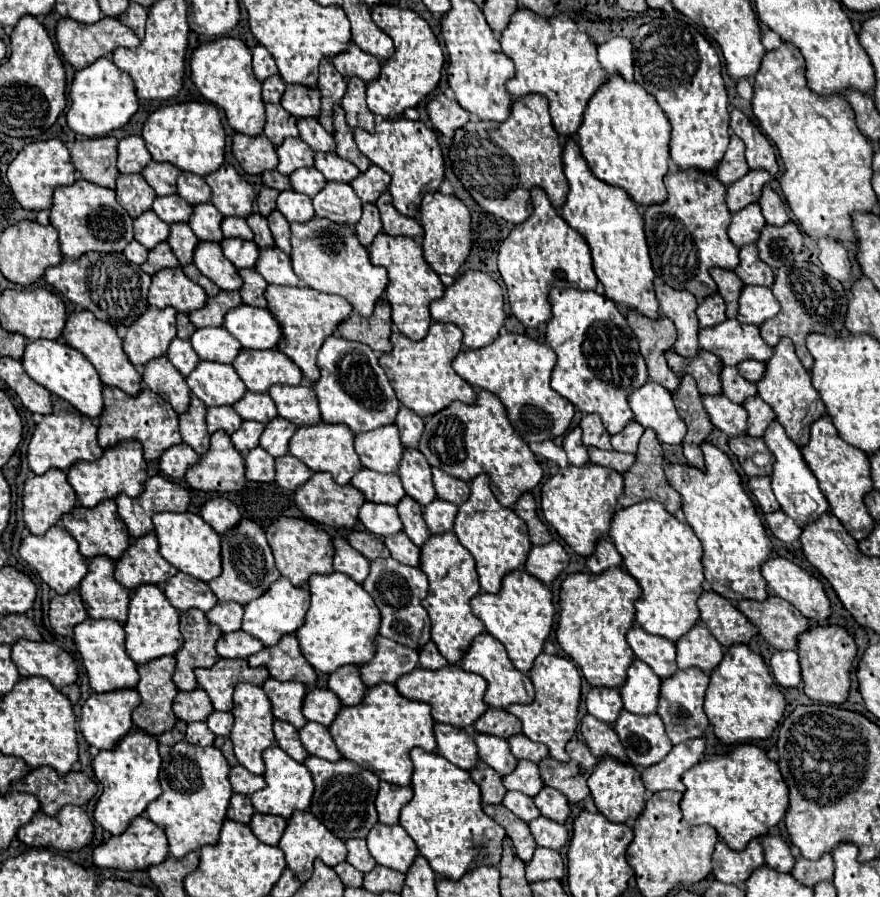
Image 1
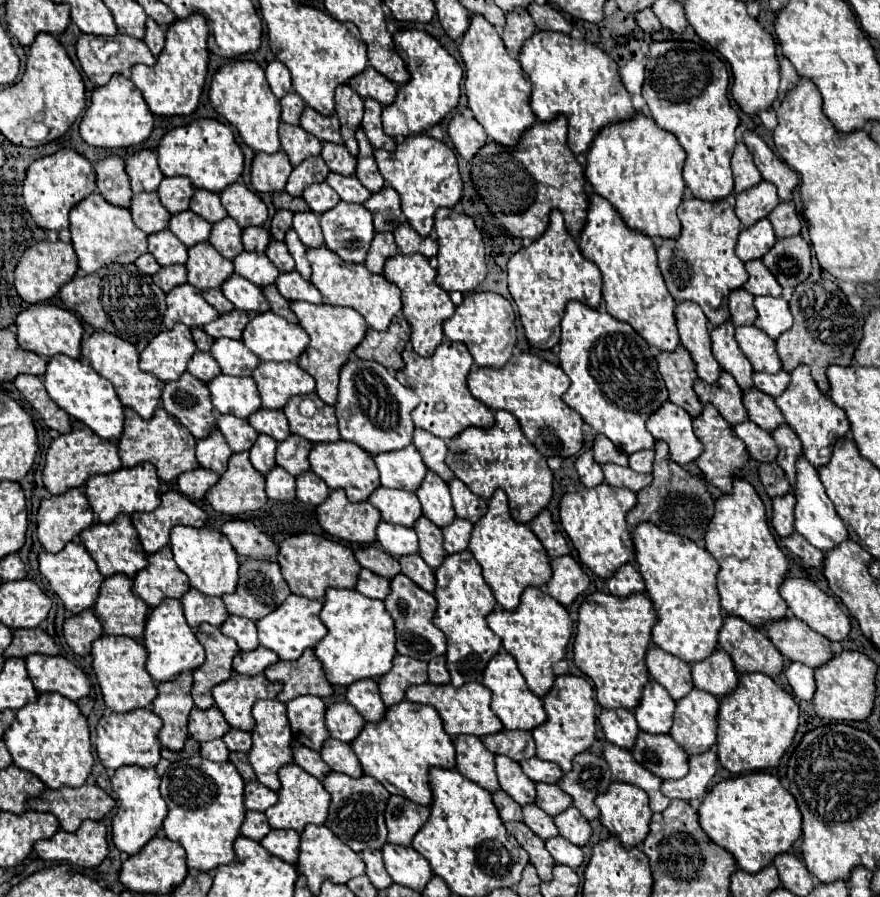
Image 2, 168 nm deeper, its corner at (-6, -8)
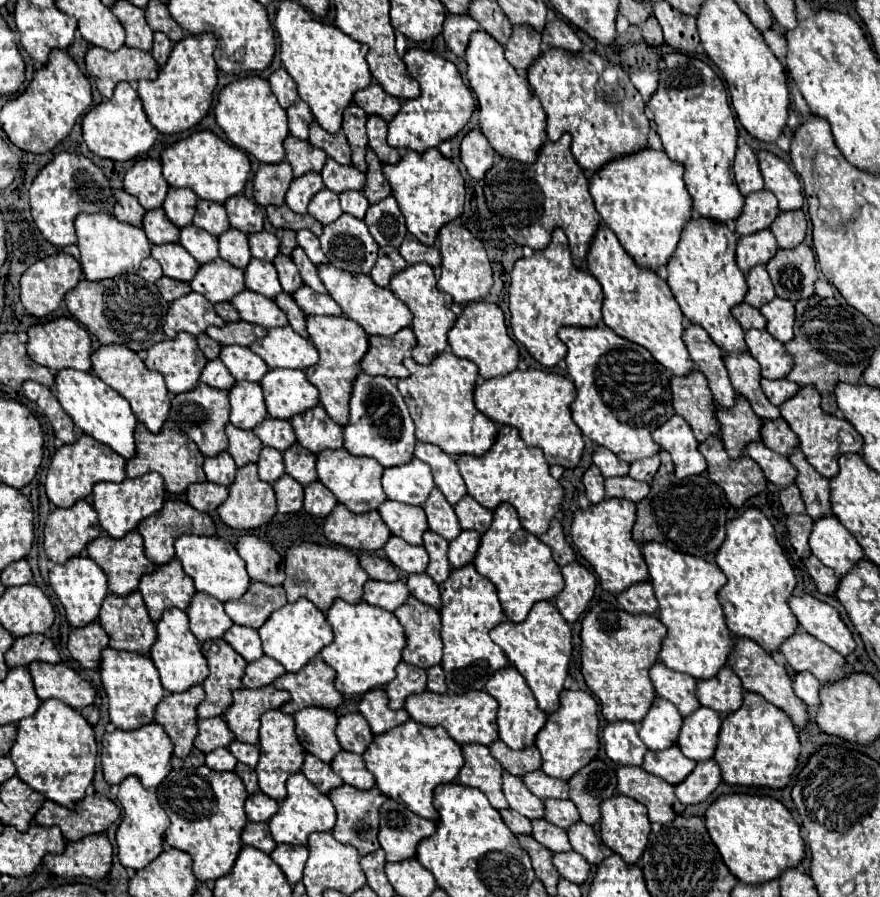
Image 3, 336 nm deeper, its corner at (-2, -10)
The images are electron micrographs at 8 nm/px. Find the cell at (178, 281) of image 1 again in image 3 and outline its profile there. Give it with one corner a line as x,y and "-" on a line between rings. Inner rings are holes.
190,292
188,296
182,296
170,304
164,332
168,338
174,338
178,332
198,336
208,326
224,326
224,320
214,312
214,304
210,300
196,292

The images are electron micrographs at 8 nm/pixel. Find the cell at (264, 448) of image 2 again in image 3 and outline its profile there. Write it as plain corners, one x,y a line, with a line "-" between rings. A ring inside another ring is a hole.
264,446
260,452
260,458
256,462
258,466
258,476
264,482
274,482
284,474
284,462
282,462
282,454
276,452
276,448
268,448

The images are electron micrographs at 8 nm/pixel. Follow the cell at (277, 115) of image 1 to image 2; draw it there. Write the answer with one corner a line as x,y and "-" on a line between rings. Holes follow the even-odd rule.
280,124
280,142
292,166
302,164
306,158
320,156
320,150
322,150
322,142
312,134
308,134
302,126

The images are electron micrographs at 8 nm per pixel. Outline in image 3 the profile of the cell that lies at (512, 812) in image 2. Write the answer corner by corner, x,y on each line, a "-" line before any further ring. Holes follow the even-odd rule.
506,808
500,812
504,824
514,832
514,834
530,834
532,832
532,826
530,826
530,820
526,816
520,816
516,814
512,808

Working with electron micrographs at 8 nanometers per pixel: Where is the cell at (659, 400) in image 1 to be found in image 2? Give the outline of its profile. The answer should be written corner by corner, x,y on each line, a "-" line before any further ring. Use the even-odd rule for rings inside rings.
672,402
662,404
662,408
650,416
646,428
656,440
664,440
670,446
670,456
680,466
694,462
704,450
692,430
690,414

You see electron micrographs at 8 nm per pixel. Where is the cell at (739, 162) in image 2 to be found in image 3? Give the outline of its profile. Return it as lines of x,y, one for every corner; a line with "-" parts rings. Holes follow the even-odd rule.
748,144
738,148
732,168
734,168
736,184
738,184
738,188
744,196
764,188
764,180
762,180
760,168
758,168
758,158
756,158
754,150

